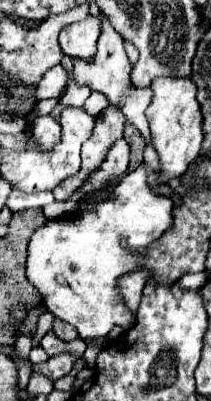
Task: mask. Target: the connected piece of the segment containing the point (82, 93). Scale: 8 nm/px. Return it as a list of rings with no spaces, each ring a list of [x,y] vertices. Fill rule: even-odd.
[[[64,56],[61,60],[61,64],[68,71],[68,80],[65,86],[66,93],[60,97],[59,103],[51,112],[58,121],[60,121],[60,116],[64,109],[75,104],[74,102],[80,102],[80,107],[83,106],[92,92],[88,86],[78,86],[75,83],[73,79],[73,65],[70,57]]]

